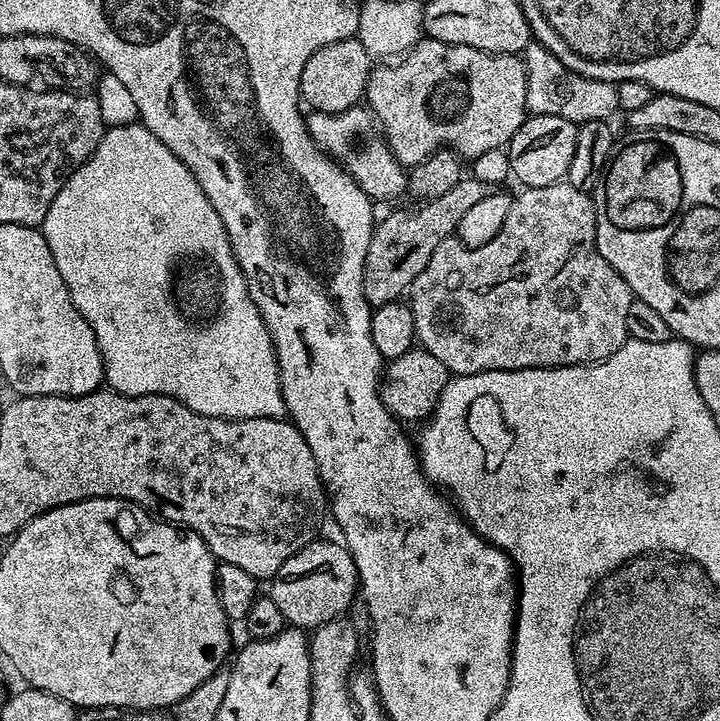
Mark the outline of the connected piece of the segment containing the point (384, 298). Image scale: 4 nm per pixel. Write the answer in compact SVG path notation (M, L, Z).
M461 178L457 184L450 186L450 190L446 190L446 194L436 196L432 200L424 200L417 212L392 212L381 224L379 221L373 227L370 246L366 250L366 262L364 263L364 297L366 302L373 308L383 304L397 303L403 297L400 295L403 292L405 295L411 289L414 278L418 278L418 274L422 274L422 270L426 270L426 262L430 262L430 254L434 254L438 242L453 235L454 226L459 225L466 210L471 210L477 202L482 202L482 198L486 198L489 191L490 185L484 180Z

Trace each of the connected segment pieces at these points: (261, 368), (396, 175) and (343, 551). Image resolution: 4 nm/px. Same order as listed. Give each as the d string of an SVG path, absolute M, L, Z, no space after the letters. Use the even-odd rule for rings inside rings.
M120 124L117 128L109 127L105 131L92 157L68 176L54 202L50 202L42 231L50 246L50 254L54 254L54 266L58 266L58 274L62 274L62 282L66 282L66 290L74 306L94 330L100 357L104 360L104 379L111 391L120 392L124 396L173 396L198 414L227 420L280 418L285 415L280 371L276 354L272 350L272 339L262 322L262 314L258 314L250 298L248 283L234 258L226 226L222 226L218 210L210 206L206 194L202 194L202 186L198 186L191 170L181 160L174 158L174 154L170 154L170 150L166 150L166 146L162 146L162 142L154 138L154 134L150 134L150 130L143 124Z
M357 106L341 112L313 112L306 116L308 133L312 141L327 156L332 157L349 176L373 201L392 200L395 196L405 195L408 186L408 172L405 165L394 158L384 141L384 133L372 115L371 108Z
M317 538L298 550L276 571L270 581L270 595L274 606L282 610L285 621L291 627L314 630L331 620L341 619L344 612L358 596L358 581L354 558L343 543Z

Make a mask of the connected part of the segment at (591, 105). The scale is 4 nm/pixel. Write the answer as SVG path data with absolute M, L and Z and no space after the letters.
M529 42L522 53L524 69L526 70L526 109L533 116L557 116L574 122L577 126L590 122L591 120L611 121L612 115L617 115L620 103L616 93L616 84L611 80L599 80L598 78L586 78L570 71L550 50L542 45Z

